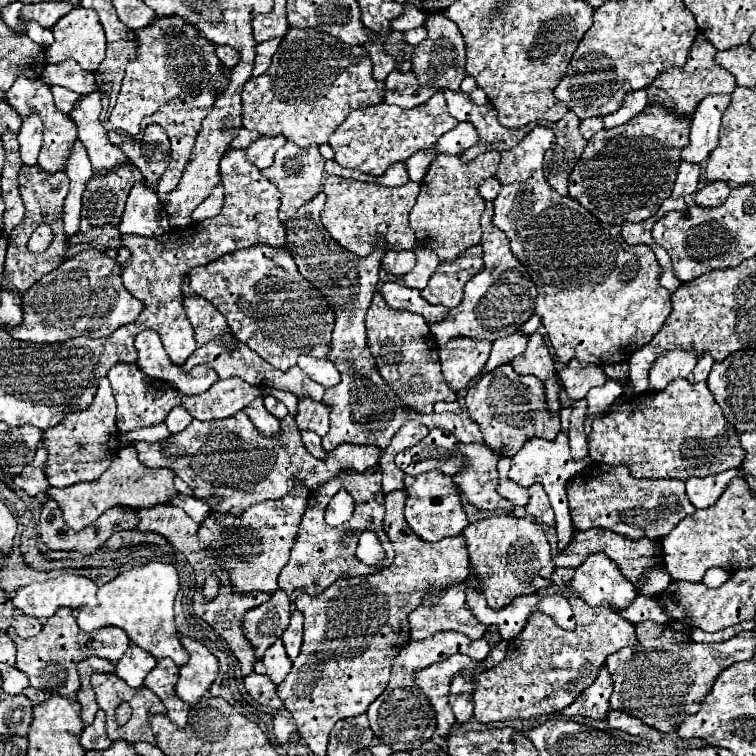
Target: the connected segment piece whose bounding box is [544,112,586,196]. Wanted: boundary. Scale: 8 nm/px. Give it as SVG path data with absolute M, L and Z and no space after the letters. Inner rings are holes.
M568 112L558 122L548 122L548 126L556 134L556 148L546 152L544 174L546 174L548 184L560 196L568 196L570 172L574 170L574 166L586 146L586 140L578 132L578 124L580 124L580 118L574 116L574 112Z

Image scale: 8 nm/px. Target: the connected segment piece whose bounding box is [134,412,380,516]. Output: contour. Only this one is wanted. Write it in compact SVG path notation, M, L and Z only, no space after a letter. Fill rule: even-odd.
M238 412L224 420L192 420L186 430L172 434L162 442L134 442L134 448L142 464L150 468L174 470L174 474L194 490L196 498L204 500L212 510L232 512L234 516L240 516L248 506L256 502L282 498L290 492L292 478L302 480L310 490L314 490L336 476L338 470L346 466L352 470L366 470L378 464L380 456L380 450L376 446L356 446L344 442L334 448L334 458L316 460L308 454L308 450L304 450L294 416L288 414L286 418L282 418L280 437L262 438L244 412ZM268 444L278 444L276 453L274 449L268 448Z

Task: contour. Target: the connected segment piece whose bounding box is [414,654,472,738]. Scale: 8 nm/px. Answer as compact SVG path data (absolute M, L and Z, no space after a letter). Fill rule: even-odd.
M454 654L446 658L444 662L432 664L428 668L422 668L414 672L416 686L428 696L434 712L436 712L436 734L440 738L446 738L450 728L454 726L454 714L448 706L448 688L454 678L454 674L466 666L472 666L472 658L464 654Z

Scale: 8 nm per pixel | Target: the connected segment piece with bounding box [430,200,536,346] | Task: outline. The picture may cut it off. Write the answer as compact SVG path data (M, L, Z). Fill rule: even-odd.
M488 200L486 202L486 210L482 214L482 248L484 248L484 268L476 274L476 278L470 278L464 286L464 300L450 308L446 318L442 318L442 322L434 322L430 324L430 332L434 334L438 346L444 346L450 338L456 338L456 336L468 336L468 338L474 338L474 340L496 340L496 338L502 338L502 336L510 336L514 332L518 332L522 328L522 324L534 314L534 298L536 298L536 286L532 282L532 278L528 276L526 268L518 262L518 258L514 258L512 250L510 250L510 242L506 238L506 234L502 230L498 230L496 226L492 226L492 202Z

